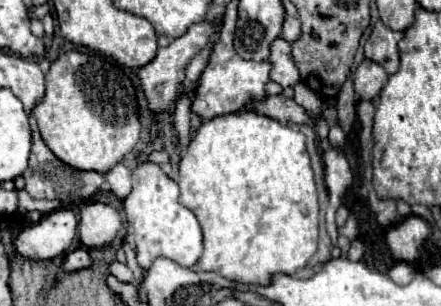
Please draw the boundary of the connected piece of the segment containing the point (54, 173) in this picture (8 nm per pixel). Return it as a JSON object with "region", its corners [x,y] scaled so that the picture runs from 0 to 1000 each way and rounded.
{"region":[[[68,376],[68,428],[73,428],[73,500],[68,500],[68,546],[50,572],[59,592],[59,624],[77,650],[136,650],[136,657],[163,657],[163,650],[204,650],[213,644],[227,618],[231,598],[240,592],[240,572],[218,565],[218,559],[177,559],[154,539],[145,539],[95,461],[82,395]]]}

